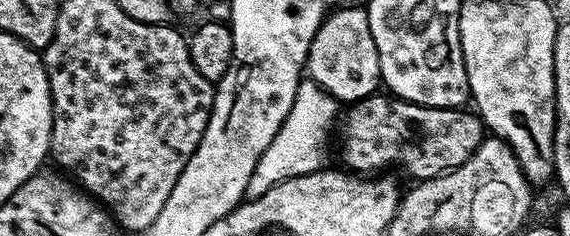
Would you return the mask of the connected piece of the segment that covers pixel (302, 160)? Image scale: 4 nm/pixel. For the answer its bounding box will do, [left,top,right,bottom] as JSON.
[246,80,340,198]

